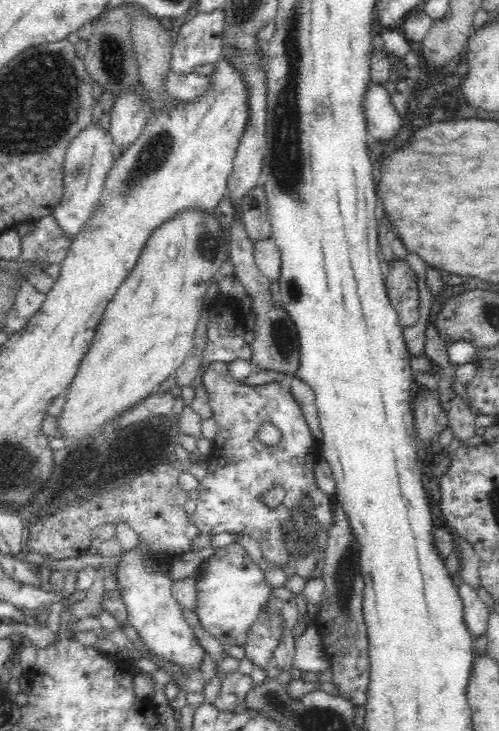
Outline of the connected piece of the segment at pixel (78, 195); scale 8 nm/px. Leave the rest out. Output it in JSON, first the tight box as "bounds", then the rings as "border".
{"bounds":[52,122,115,238],"border":[[[91,122],[75,136],[68,145],[62,167],[63,197],[58,206],[52,211],[58,226],[74,238],[100,200],[104,181],[114,164],[112,150],[115,148],[111,133],[104,132],[100,124]]]}

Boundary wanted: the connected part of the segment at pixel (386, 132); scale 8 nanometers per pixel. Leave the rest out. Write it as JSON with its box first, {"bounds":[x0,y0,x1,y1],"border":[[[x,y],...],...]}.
{"bounds":[361,81,402,140],"border":[[[378,81],[369,82],[361,107],[366,117],[365,125],[370,139],[392,140],[400,132],[402,120],[392,105],[390,94]]]}

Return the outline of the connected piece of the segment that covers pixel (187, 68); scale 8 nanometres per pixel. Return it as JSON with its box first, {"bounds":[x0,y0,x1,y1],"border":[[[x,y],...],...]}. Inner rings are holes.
{"bounds":[170,8,224,74],"border":[[[216,8],[212,12],[196,14],[190,21],[180,27],[177,40],[171,48],[170,69],[176,74],[192,74],[198,66],[208,62],[216,63],[222,59],[222,33],[224,28],[224,11]]]}

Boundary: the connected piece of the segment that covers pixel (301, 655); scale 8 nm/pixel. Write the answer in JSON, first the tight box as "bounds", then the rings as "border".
{"bounds":[293,623,331,672],"border":[[[314,623],[308,625],[304,634],[295,638],[295,654],[293,667],[304,672],[321,672],[331,666],[329,655],[325,652],[318,627]]]}

